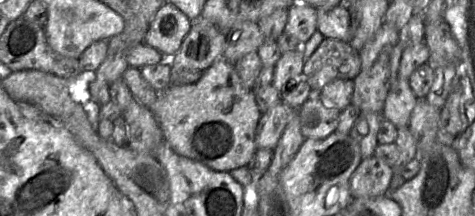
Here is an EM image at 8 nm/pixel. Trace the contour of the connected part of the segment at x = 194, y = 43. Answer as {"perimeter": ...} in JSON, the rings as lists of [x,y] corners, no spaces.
{"perimeter":[[[200,16],[194,20],[191,20],[190,32],[184,38],[179,51],[172,58],[169,58],[168,61],[170,62],[171,66],[176,69],[199,69],[203,71],[202,77],[195,83],[172,84],[166,89],[159,91],[156,100],[153,102],[152,105],[149,106],[149,108],[158,121],[158,124],[163,133],[164,140],[171,146],[171,148],[177,154],[195,161],[199,161],[215,171],[230,172],[235,168],[241,166],[248,166],[253,161],[255,154],[258,150],[256,147],[255,138],[256,130],[261,118],[261,110],[259,109],[259,105],[253,89],[248,88],[242,82],[241,78],[237,73],[236,65],[232,64],[224,57],[223,53],[225,51],[226,41],[227,35],[207,19]]]}

